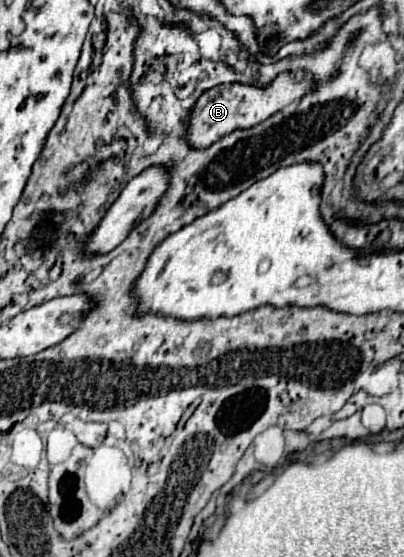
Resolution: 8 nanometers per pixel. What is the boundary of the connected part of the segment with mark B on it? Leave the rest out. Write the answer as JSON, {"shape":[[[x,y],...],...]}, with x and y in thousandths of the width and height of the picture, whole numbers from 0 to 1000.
{"shape":[[[723,129],[693,133],[663,158],[634,158],[634,154],[604,154],[604,151],[550,151],[535,158],[510,162],[490,180],[485,190],[475,194],[465,208],[465,230],[460,230],[460,255],[470,266],[515,266],[520,259],[540,255],[550,244],[599,233],[599,230],[624,230],[703,190],[743,180],[757,165],[772,162],[772,136],[752,133],[738,140]]]}

